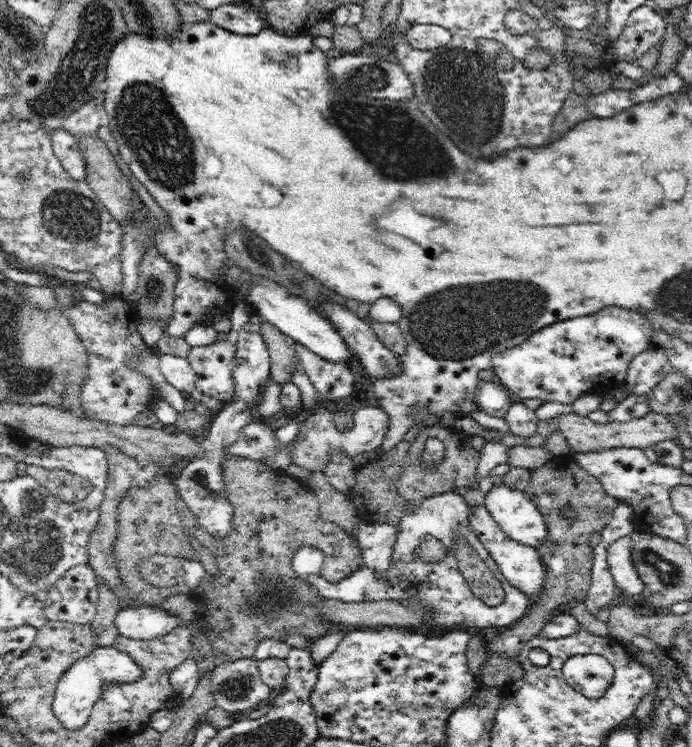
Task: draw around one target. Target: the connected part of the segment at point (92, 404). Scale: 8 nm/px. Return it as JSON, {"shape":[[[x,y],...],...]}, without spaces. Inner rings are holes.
{"shape":[[[20,285],[20,293],[34,307],[47,311],[54,307],[62,307],[68,319],[72,321],[75,332],[81,338],[88,353],[88,378],[80,386],[80,403],[83,414],[105,423],[132,425],[140,412],[149,408],[153,399],[153,382],[142,376],[137,370],[127,366],[130,355],[137,357],[151,348],[142,341],[137,324],[140,316],[133,303],[128,304],[118,296],[109,298],[102,304],[80,302],[76,306],[58,304],[55,289],[50,286]]]}

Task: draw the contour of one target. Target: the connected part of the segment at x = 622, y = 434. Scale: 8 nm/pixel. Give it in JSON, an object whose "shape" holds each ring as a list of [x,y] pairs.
{"shape":[[[649,411],[646,416],[636,417],[627,421],[614,421],[611,418],[606,422],[597,423],[587,416],[578,413],[568,412],[556,416],[558,430],[567,438],[569,448],[576,452],[596,452],[608,448],[641,448],[645,449],[652,444],[658,444],[663,440],[676,438],[676,430],[672,422],[664,414]]]}

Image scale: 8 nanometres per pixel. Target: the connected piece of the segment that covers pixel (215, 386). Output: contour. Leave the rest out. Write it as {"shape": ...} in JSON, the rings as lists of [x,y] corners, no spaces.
{"shape":[[[234,331],[219,333],[219,340],[215,344],[192,347],[190,354],[186,356],[197,376],[195,390],[189,395],[197,402],[204,402],[206,408],[210,408],[210,410],[221,411],[224,405],[233,399],[232,371],[236,366],[236,342],[237,334]]]}

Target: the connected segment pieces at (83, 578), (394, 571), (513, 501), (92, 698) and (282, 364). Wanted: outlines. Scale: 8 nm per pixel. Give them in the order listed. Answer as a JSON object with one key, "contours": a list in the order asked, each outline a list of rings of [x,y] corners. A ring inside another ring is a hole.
{"contours":[[[[88,562],[68,568],[56,586],[47,592],[44,601],[47,620],[90,624],[96,614],[99,582],[100,578],[97,578]]],[[[455,491],[442,492],[438,496],[425,498],[417,507],[409,513],[401,515],[401,524],[393,546],[389,570],[383,575],[374,573],[364,564],[349,577],[337,582],[329,582],[325,579],[322,569],[322,552],[315,546],[306,545],[299,548],[292,560],[292,567],[296,575],[303,582],[312,585],[324,599],[341,600],[342,602],[356,603],[362,600],[395,600],[406,602],[415,600],[421,608],[429,608],[431,613],[427,618],[427,624],[420,624],[434,630],[442,629],[466,629],[476,631],[489,626],[511,626],[520,620],[528,610],[533,598],[524,594],[520,589],[512,586],[510,581],[500,572],[498,565],[484,548],[480,539],[472,532],[469,526],[471,507],[466,503],[464,497]],[[424,535],[437,538],[446,545],[446,556],[440,562],[426,562],[415,554],[420,541]],[[458,540],[466,542],[480,555],[487,564],[493,575],[501,582],[505,597],[502,604],[488,606],[478,600],[471,591],[469,584],[465,581],[461,570],[457,566],[457,558],[454,550]]],[[[502,483],[494,485],[484,497],[492,518],[512,540],[536,548],[547,539],[542,513],[523,491]]],[[[96,647],[88,656],[75,660],[60,676],[53,692],[53,714],[58,721],[70,730],[84,728],[91,709],[102,698],[104,688],[108,685],[129,684],[142,678],[142,669],[127,652],[112,647]]],[[[260,318],[260,331],[267,345],[270,359],[270,378],[283,385],[291,382],[290,377],[294,371],[302,369],[299,364],[294,344],[296,342],[283,334],[278,327]]]]}

